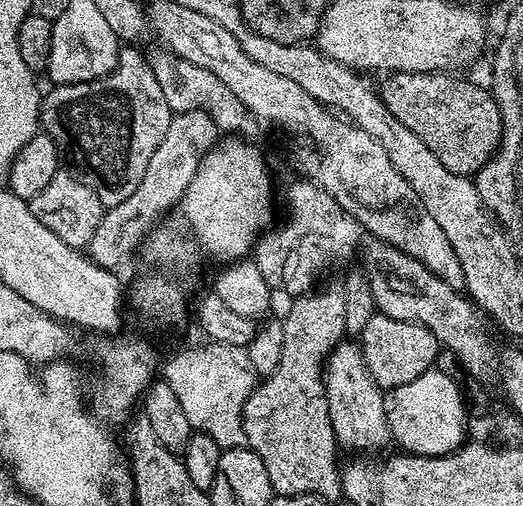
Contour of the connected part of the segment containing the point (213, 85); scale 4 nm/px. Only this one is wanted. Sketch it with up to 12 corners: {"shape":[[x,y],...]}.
{"shape":[[167,49],[146,57],[173,112],[204,109],[248,136],[252,115],[214,72]]}

